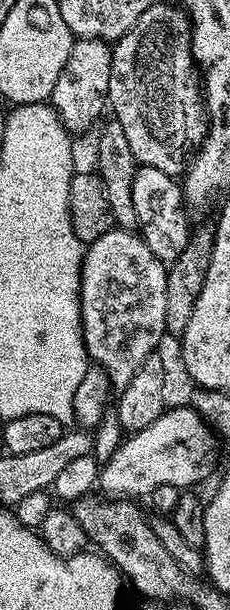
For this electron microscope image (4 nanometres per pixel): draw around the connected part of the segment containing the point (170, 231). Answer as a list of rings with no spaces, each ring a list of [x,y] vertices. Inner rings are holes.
[[[138,165],[132,179],[132,207],[136,207],[138,229],[144,244],[156,259],[172,263],[188,247],[192,224],[186,218],[188,206],[182,195],[181,184],[171,174],[156,171],[156,167]]]

